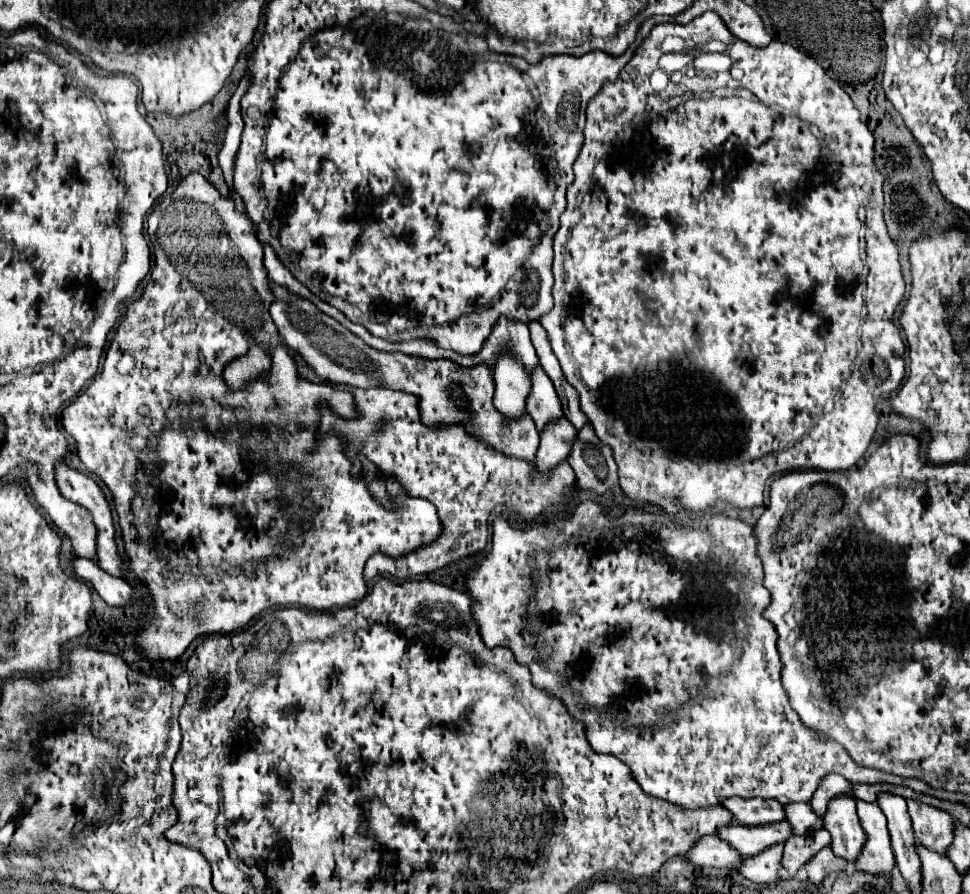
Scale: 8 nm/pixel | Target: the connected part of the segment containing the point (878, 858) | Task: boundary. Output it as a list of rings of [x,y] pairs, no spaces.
[[[857,800],[857,814],[861,828],[865,830],[867,842],[859,858],[853,862],[855,868],[865,870],[869,874],[881,874],[881,872],[889,874],[895,864],[885,814],[881,812],[881,808],[877,808],[875,802],[863,802],[863,800]]]

